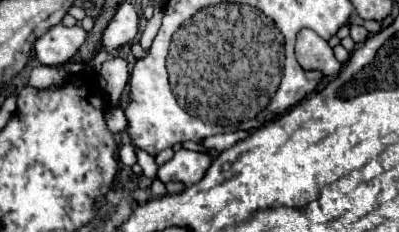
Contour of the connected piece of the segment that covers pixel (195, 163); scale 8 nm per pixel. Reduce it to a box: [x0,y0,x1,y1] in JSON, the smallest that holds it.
[159,149,213,187]

